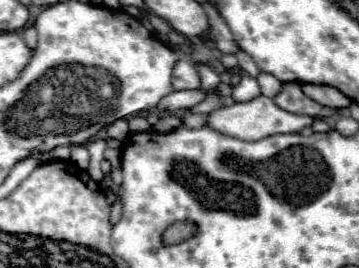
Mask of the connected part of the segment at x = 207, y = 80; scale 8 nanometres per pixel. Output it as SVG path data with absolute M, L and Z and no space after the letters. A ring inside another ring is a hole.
M202 64L202 66L198 66L198 72L200 72L200 78L202 78L202 90L204 92L210 92L210 88L216 88L220 84L220 78L212 68Z

